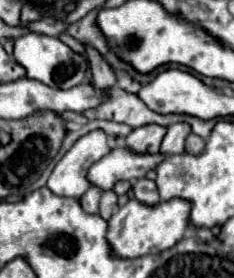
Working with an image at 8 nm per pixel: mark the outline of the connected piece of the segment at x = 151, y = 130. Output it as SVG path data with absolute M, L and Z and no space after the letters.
M146 124L140 128L134 128L128 134L128 142L126 146L134 152L158 152L160 150L160 142L166 134L166 126L160 124Z

